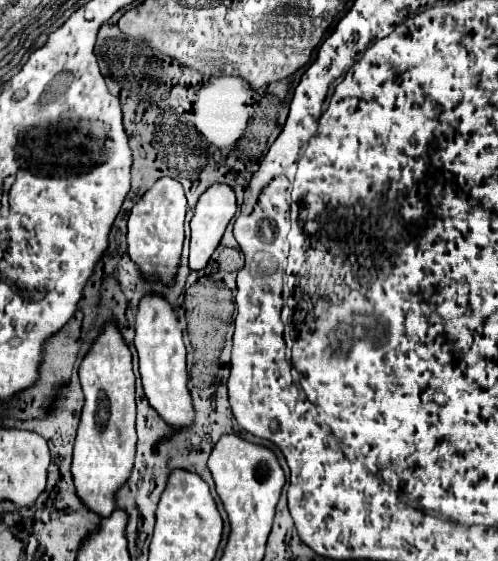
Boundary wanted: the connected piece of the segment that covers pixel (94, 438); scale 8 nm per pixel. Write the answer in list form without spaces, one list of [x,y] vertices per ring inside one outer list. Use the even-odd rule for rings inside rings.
[[[107,323],[105,331],[91,345],[87,357],[79,367],[79,379],[85,393],[81,423],[77,429],[71,475],[75,493],[81,503],[107,517],[117,509],[115,495],[127,483],[135,463],[135,375],[131,365],[131,351],[125,345],[115,323]]]

